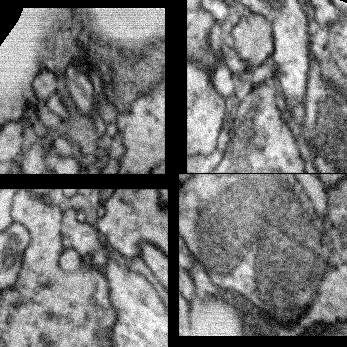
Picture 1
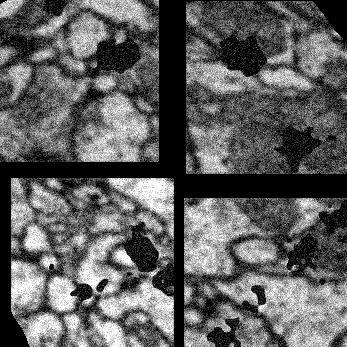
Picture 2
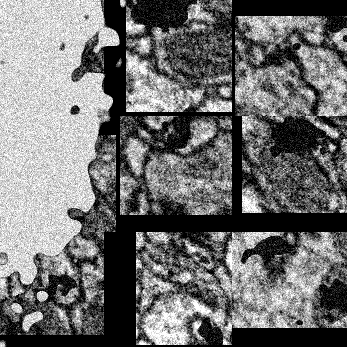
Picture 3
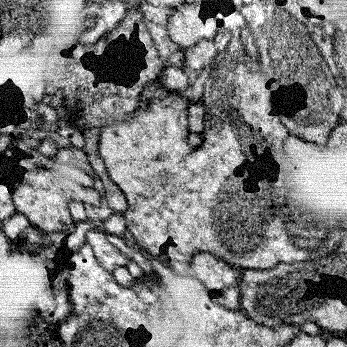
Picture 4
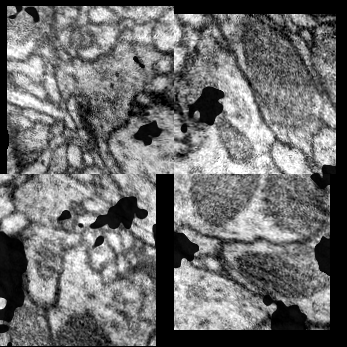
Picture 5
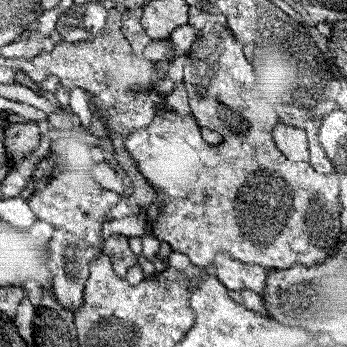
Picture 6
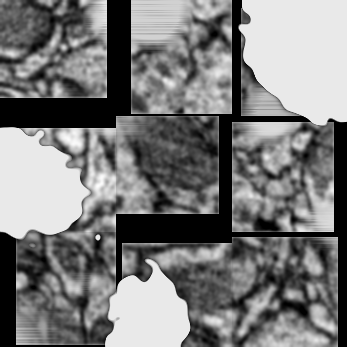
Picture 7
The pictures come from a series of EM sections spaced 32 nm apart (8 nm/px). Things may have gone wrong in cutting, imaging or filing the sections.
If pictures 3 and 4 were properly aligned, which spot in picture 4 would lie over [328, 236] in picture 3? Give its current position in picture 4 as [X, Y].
[232, 141]

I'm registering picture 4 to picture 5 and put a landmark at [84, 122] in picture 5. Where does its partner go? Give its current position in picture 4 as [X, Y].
[71, 115]

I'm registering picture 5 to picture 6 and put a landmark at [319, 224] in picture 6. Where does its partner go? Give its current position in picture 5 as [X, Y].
[290, 200]

